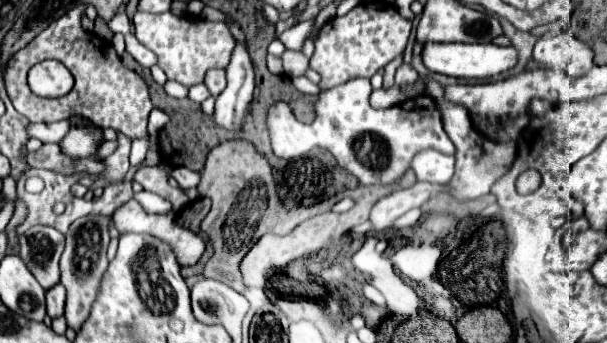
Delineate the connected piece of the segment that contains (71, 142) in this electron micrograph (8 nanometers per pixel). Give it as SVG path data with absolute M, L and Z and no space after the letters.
M71 118L73 128L69 134L61 140L61 148L65 154L71 158L89 158L95 156L97 142L101 140L101 130L99 128L85 128L83 118Z

